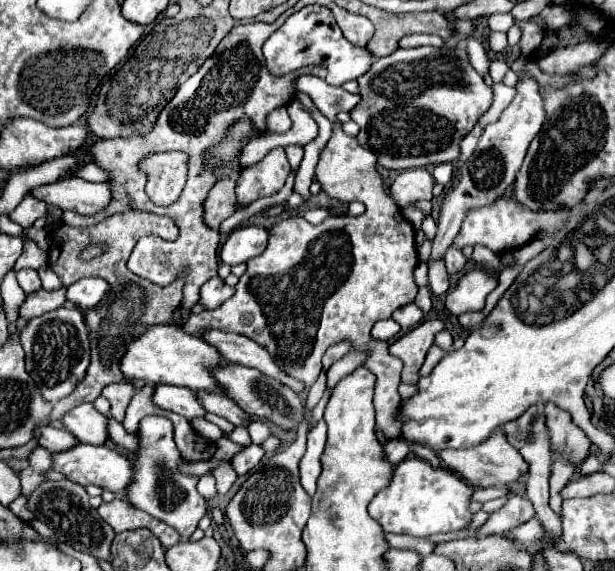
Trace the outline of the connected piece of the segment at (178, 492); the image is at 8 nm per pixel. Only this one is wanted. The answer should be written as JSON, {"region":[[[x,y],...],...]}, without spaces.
{"region":[[[144,417],[136,435],[138,451],[132,459],[134,475],[124,491],[124,499],[132,507],[138,507],[140,511],[146,511],[152,517],[174,527],[182,539],[188,539],[206,513],[206,499],[196,489],[198,477],[180,471],[180,465],[184,465],[186,461],[182,459],[182,455],[178,455],[178,449],[174,447],[172,423],[166,417]]]}

